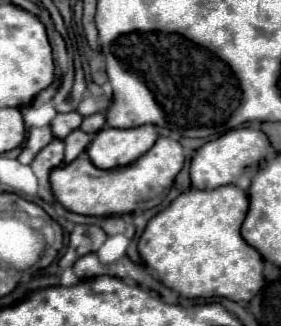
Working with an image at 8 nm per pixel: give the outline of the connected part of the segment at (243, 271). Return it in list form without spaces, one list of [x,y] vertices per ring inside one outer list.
[[[237,186],[187,190],[167,210],[149,220],[139,240],[139,254],[167,288],[185,298],[221,296],[233,302],[249,302],[263,288],[265,280],[261,254],[239,232],[247,208],[249,200]]]

